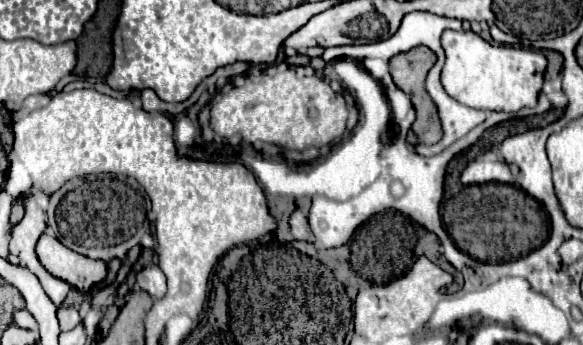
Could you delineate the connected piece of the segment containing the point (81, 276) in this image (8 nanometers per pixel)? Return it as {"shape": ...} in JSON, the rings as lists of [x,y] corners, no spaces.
{"shape":[[[42,234],[36,244],[36,256],[40,264],[56,278],[68,282],[80,292],[90,290],[94,284],[106,278],[106,264],[102,260],[88,260],[70,248],[64,248],[60,240]]]}

